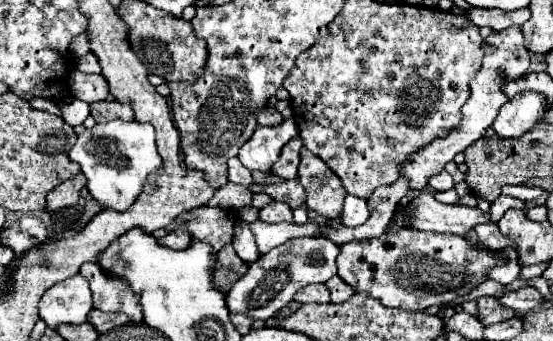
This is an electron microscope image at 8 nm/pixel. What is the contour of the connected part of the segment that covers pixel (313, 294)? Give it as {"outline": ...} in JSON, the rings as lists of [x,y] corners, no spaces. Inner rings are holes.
{"outline":[[[310,285],[310,287],[302,287],[302,291],[298,291],[298,295],[294,295],[294,301],[298,303],[328,303],[330,301],[330,293],[326,289],[326,285]]]}

